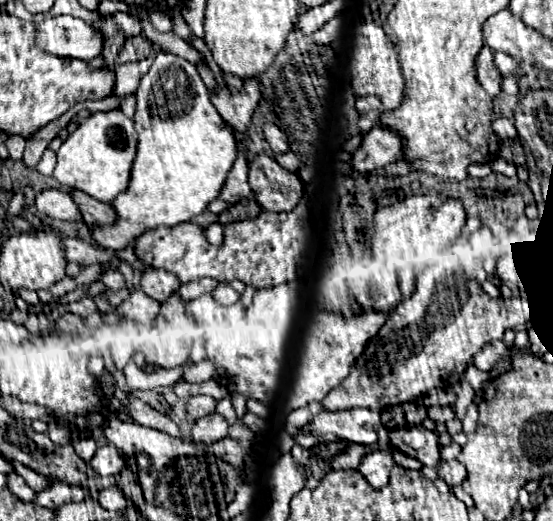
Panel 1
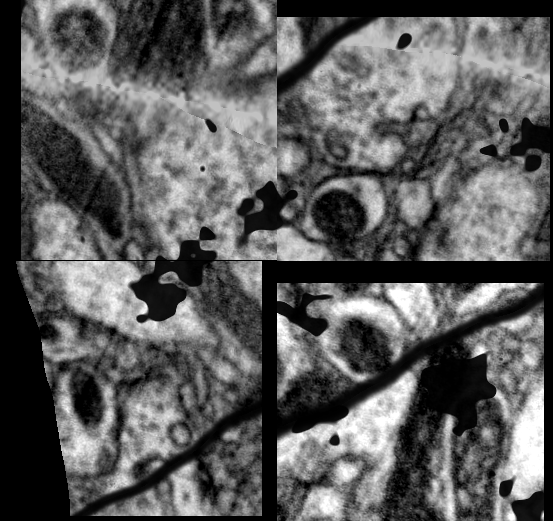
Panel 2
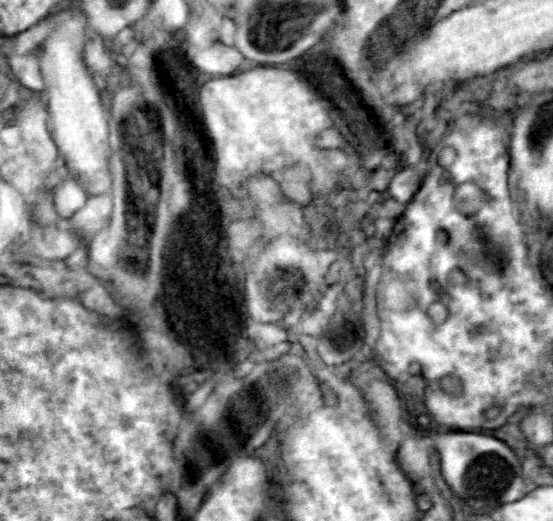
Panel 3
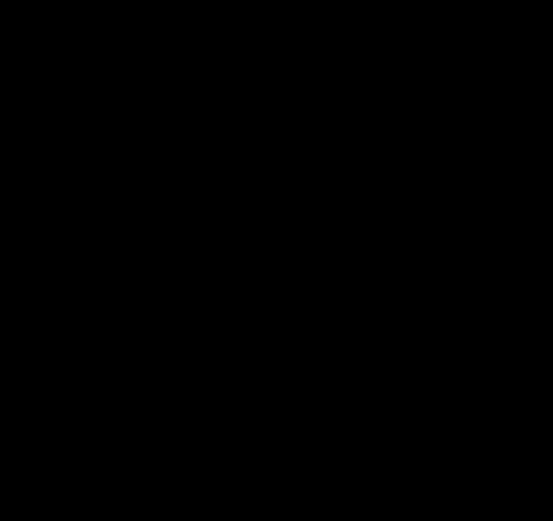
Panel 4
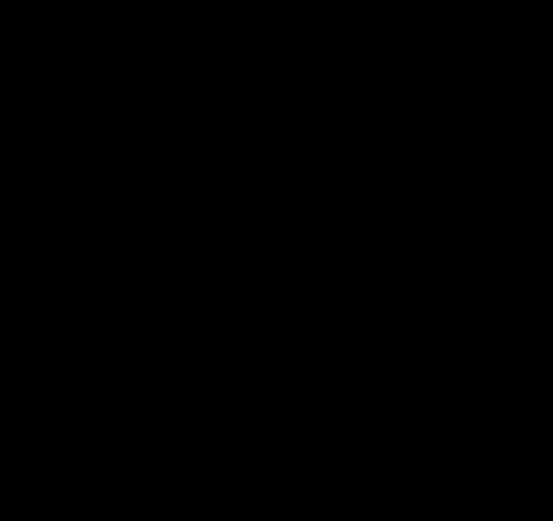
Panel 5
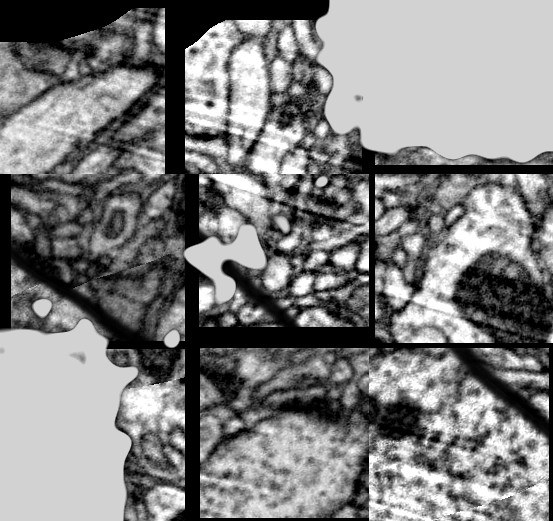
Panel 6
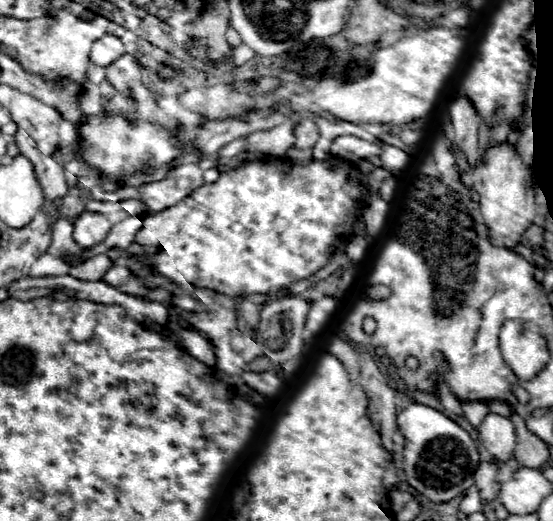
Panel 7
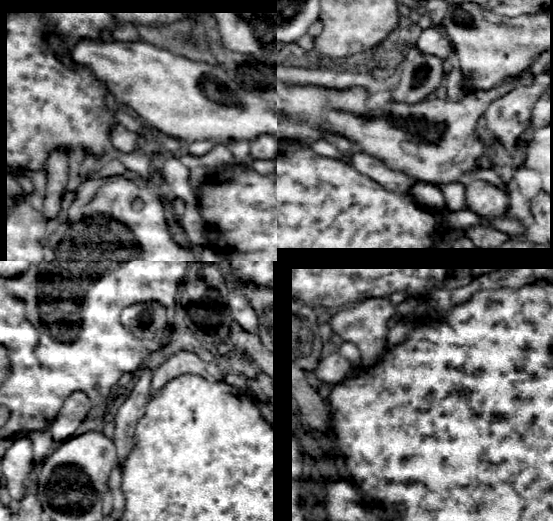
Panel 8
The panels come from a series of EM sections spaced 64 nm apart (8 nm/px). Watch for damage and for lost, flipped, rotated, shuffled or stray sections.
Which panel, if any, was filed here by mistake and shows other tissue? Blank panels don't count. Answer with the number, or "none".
1

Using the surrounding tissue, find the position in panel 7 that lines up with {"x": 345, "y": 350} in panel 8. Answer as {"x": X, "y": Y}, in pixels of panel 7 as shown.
{"x": 261, "y": 368}

